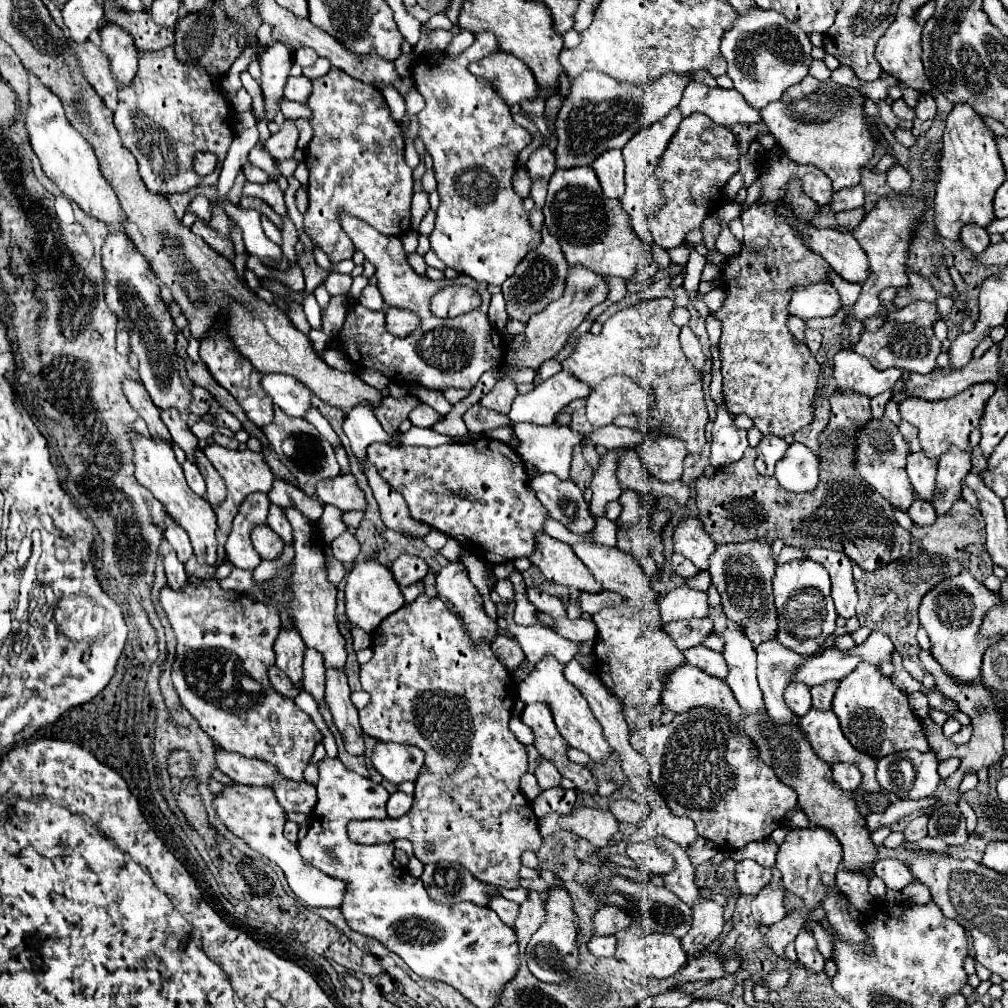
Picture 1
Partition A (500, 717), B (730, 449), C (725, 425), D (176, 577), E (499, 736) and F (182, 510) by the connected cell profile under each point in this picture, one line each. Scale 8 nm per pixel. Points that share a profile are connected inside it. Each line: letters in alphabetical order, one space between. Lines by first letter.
A E
B C
D
F

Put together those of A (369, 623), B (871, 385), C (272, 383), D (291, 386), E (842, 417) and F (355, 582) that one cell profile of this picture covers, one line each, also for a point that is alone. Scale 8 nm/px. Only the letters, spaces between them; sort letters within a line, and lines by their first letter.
A F
B
C D
E

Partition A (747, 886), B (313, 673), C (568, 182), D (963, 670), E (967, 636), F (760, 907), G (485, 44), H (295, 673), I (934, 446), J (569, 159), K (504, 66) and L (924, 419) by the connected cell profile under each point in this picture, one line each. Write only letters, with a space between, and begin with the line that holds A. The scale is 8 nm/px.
A
B
C
D E
F
G
H
I L
J
K

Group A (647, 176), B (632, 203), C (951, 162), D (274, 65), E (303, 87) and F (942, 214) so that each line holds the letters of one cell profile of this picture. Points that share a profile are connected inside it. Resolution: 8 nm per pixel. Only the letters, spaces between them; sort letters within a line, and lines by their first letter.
A B
C F
D
E

